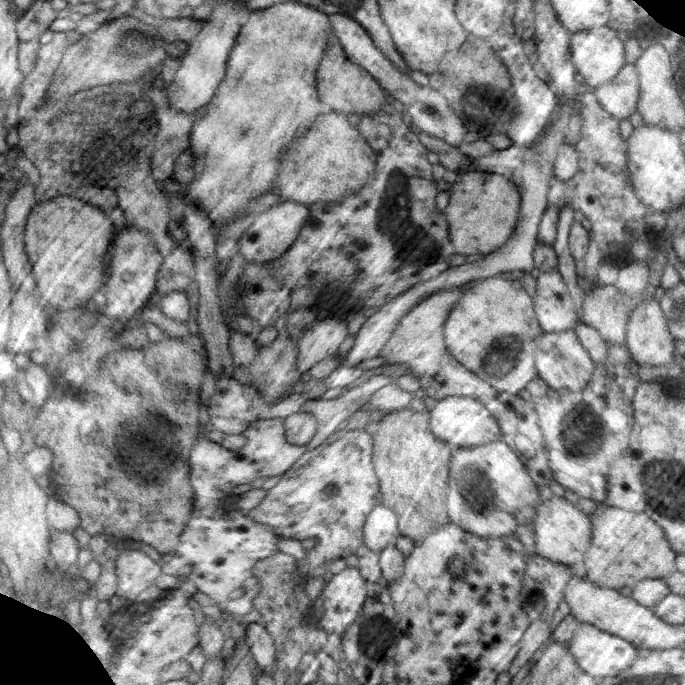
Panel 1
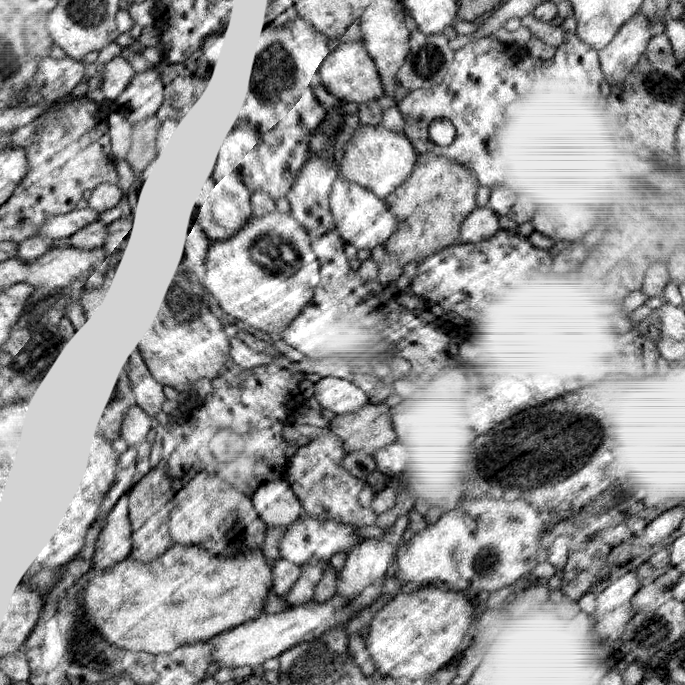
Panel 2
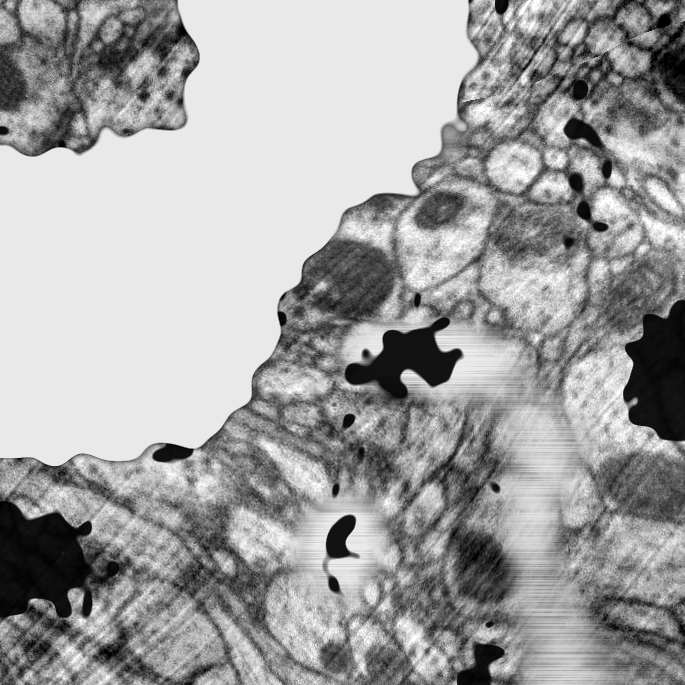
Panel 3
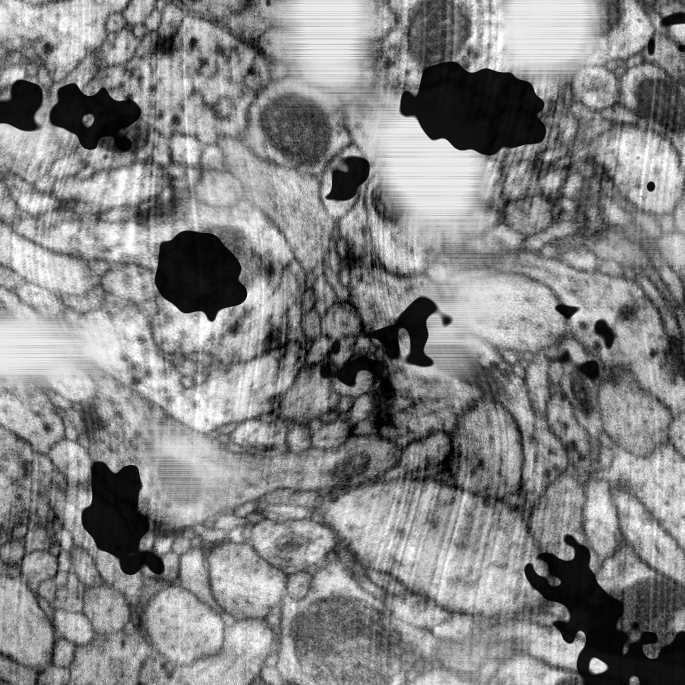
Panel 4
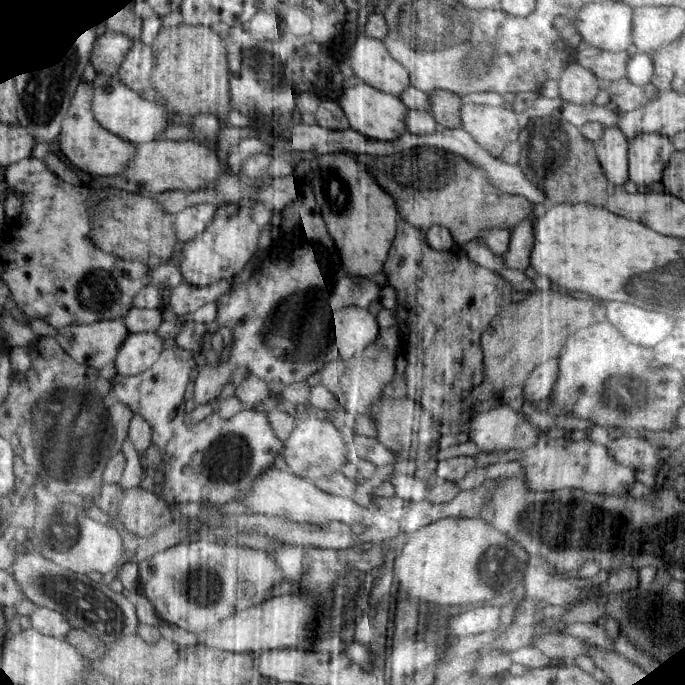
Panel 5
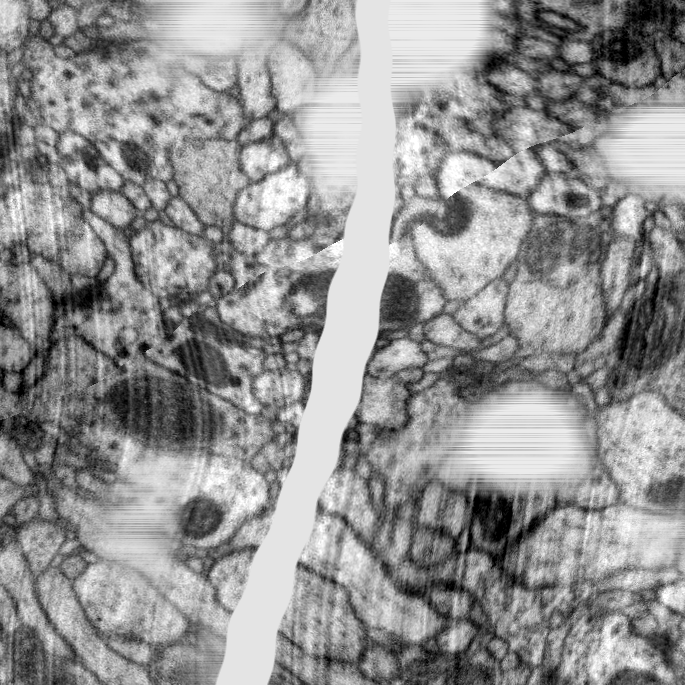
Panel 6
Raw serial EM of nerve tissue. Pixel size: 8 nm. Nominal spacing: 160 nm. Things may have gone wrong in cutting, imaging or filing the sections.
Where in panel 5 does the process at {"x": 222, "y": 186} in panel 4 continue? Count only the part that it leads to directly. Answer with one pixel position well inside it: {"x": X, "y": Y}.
{"x": 187, "y": 299}

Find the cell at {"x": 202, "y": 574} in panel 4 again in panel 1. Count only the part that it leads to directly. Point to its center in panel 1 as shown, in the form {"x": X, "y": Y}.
{"x": 21, "y": 202}

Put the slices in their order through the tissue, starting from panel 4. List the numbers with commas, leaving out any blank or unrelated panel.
4, 1, 2, 6, 3, 5

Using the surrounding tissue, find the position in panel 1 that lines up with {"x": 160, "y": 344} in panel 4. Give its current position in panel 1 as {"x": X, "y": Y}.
{"x": 233, "y": 525}

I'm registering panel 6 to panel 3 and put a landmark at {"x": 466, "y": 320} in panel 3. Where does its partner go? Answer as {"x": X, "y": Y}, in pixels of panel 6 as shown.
{"x": 486, "y": 335}

